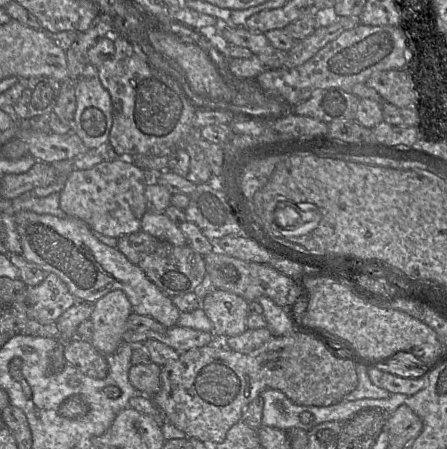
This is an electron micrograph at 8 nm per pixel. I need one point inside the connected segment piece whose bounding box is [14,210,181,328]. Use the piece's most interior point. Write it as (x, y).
(67, 247)

